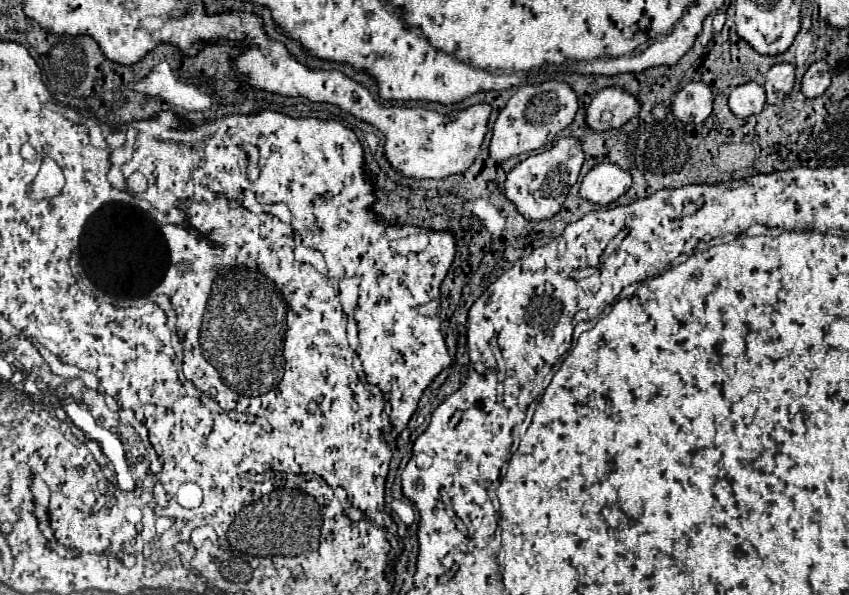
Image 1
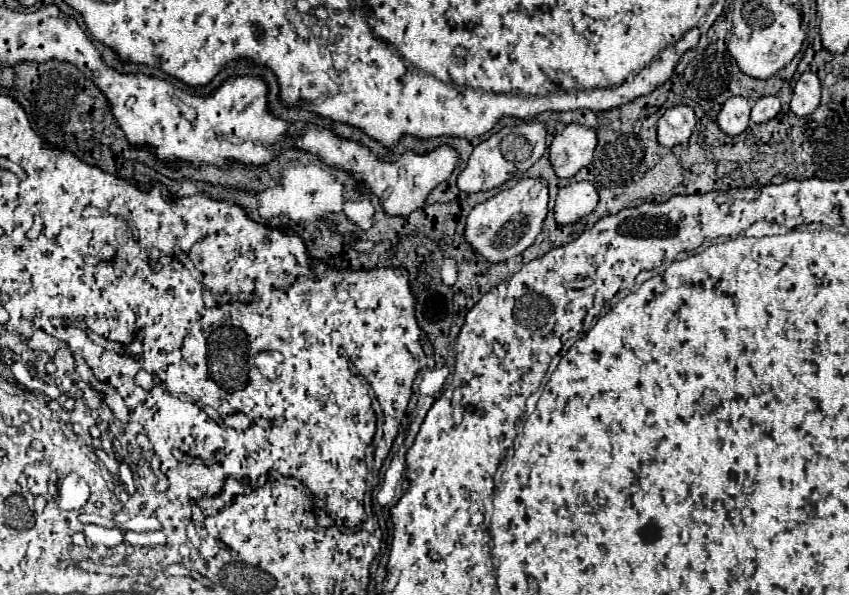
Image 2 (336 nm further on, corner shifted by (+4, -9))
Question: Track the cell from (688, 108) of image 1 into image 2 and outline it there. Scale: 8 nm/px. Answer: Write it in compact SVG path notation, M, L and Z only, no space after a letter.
M676 105L666 109L666 113L658 121L658 141L664 147L674 147L690 139L694 133L696 115L688 105Z

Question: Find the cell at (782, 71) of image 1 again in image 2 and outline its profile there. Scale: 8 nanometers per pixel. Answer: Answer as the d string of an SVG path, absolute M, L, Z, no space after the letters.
M764 95L752 107L750 119L754 123L766 123L766 121L774 119L778 115L778 111L780 111L780 99L776 95Z

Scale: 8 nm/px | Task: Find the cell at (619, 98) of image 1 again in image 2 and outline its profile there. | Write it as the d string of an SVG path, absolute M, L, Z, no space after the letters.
M566 125L560 135L554 137L550 145L550 163L558 177L572 177L582 167L592 161L598 135L594 127L586 125Z

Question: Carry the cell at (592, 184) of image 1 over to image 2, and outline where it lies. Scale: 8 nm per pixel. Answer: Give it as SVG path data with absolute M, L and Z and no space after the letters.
M588 181L572 183L558 191L556 205L554 205L556 221L560 225L576 223L578 219L592 213L596 209L596 205L598 205L598 191L592 183L588 183Z

